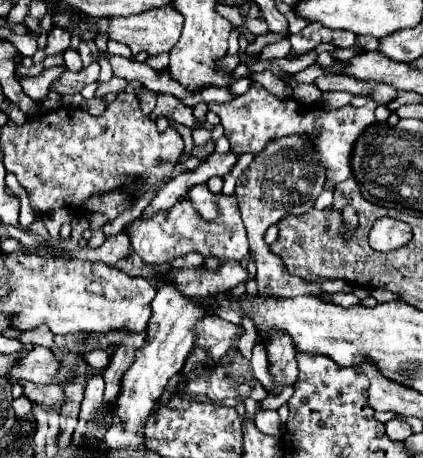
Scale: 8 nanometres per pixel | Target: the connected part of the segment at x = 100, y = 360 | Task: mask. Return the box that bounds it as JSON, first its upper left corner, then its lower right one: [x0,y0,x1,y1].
[83,351,109,369]

